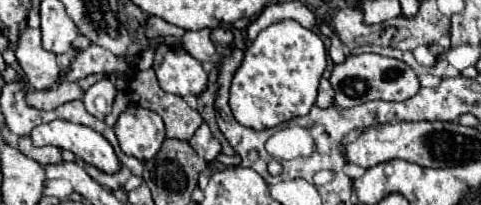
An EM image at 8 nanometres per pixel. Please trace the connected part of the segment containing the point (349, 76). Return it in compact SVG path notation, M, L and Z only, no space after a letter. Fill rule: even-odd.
M362 53L362 55L346 57L344 63L334 65L330 83L334 89L334 103L340 107L356 107L374 99L406 101L414 97L414 93L418 93L420 89L420 81L416 73L404 61L382 57L376 53Z

